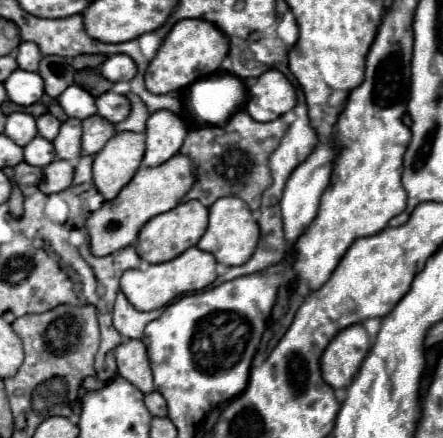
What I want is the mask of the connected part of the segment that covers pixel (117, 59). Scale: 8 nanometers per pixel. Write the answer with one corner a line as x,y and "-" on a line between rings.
110,55
102,63
102,75
110,81
130,81
136,75
138,67
128,55

